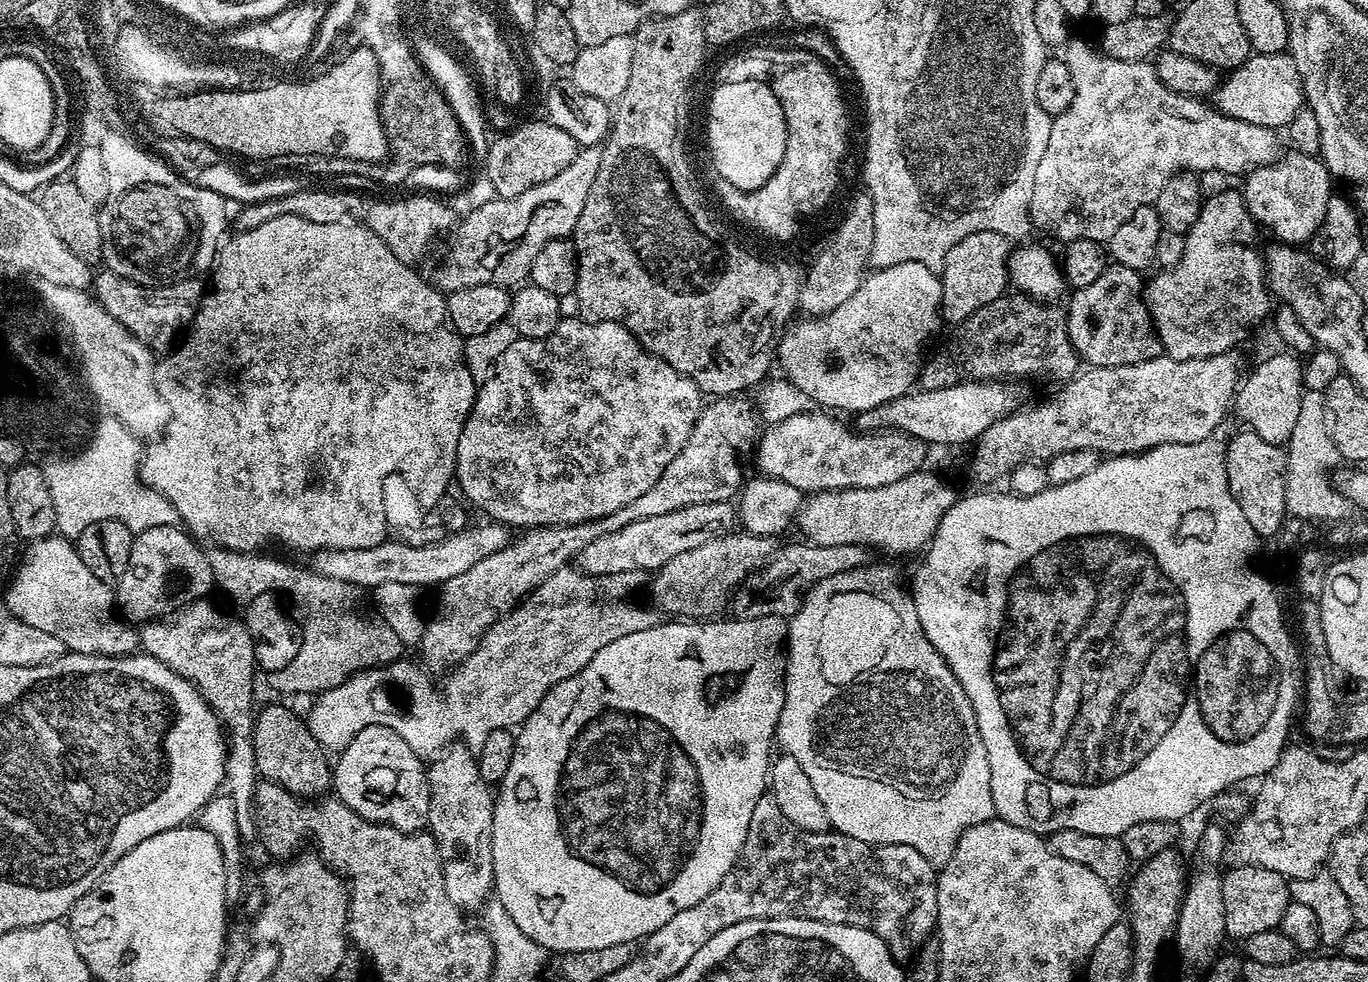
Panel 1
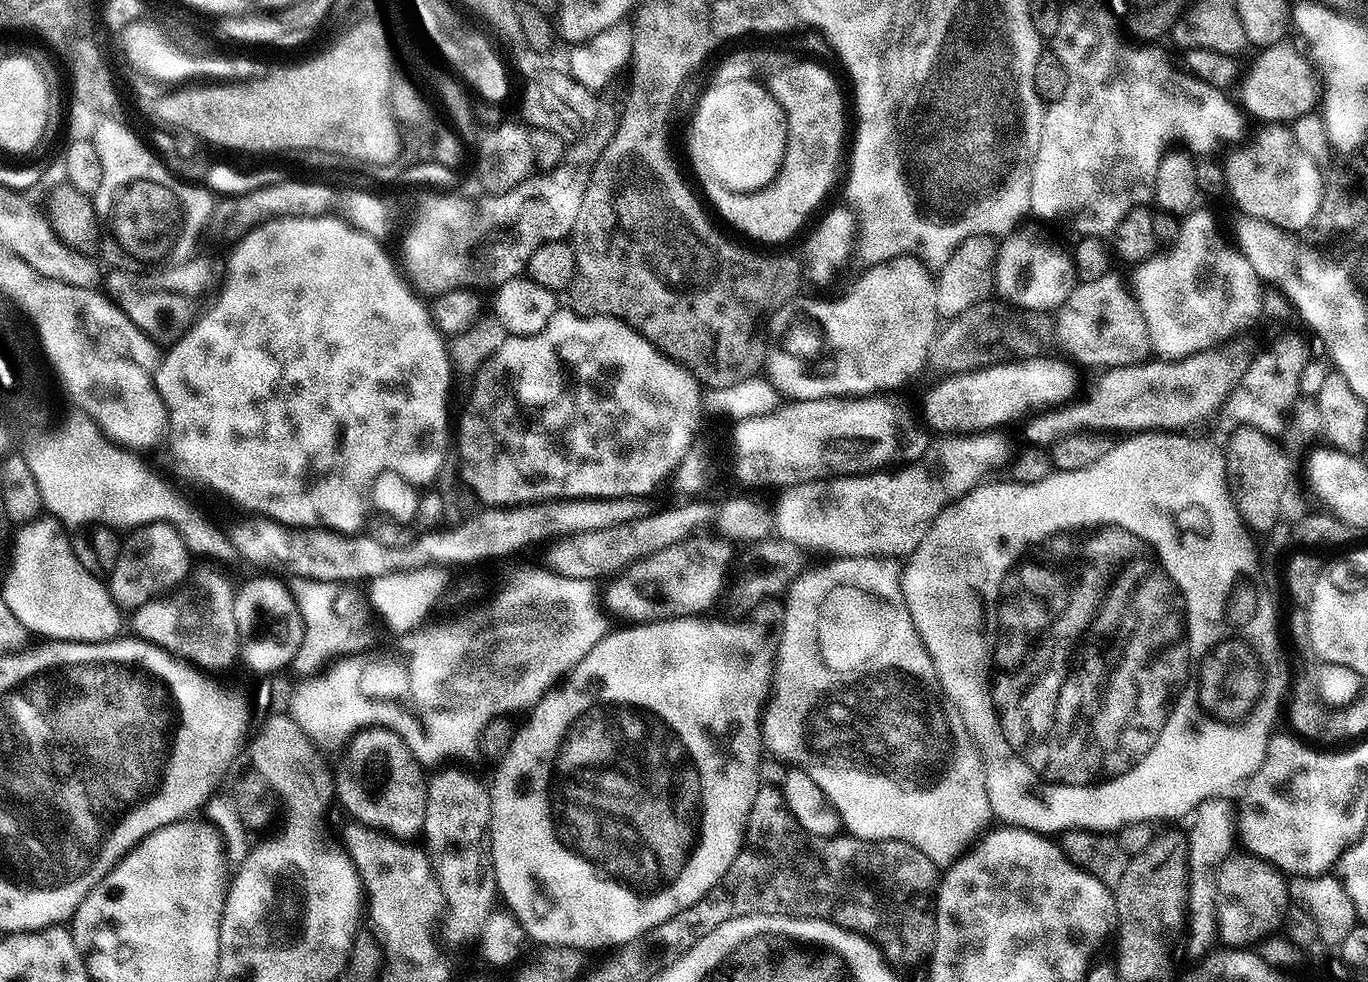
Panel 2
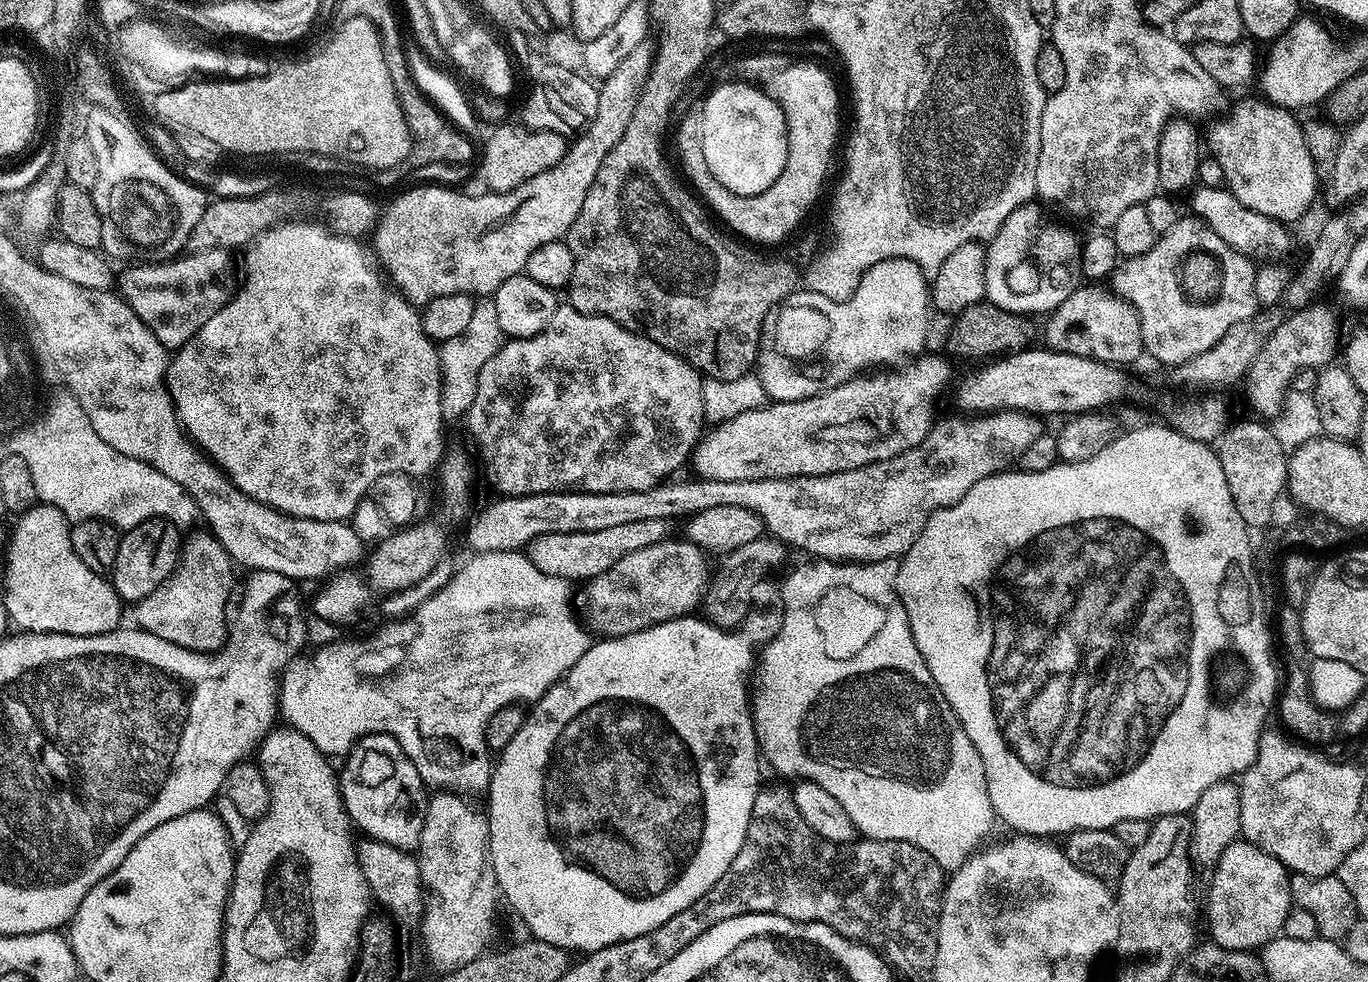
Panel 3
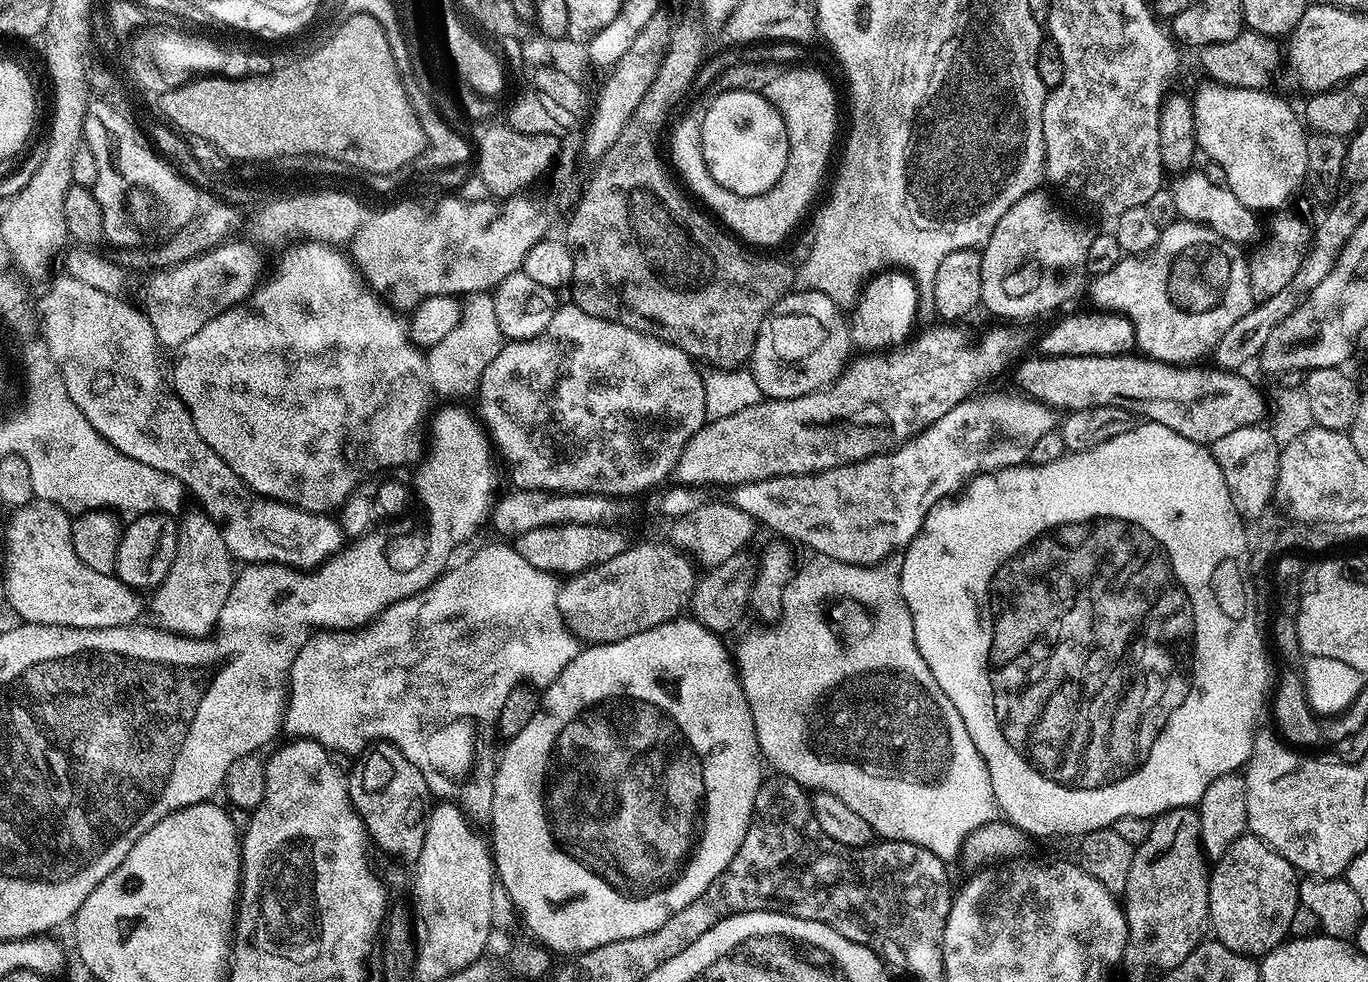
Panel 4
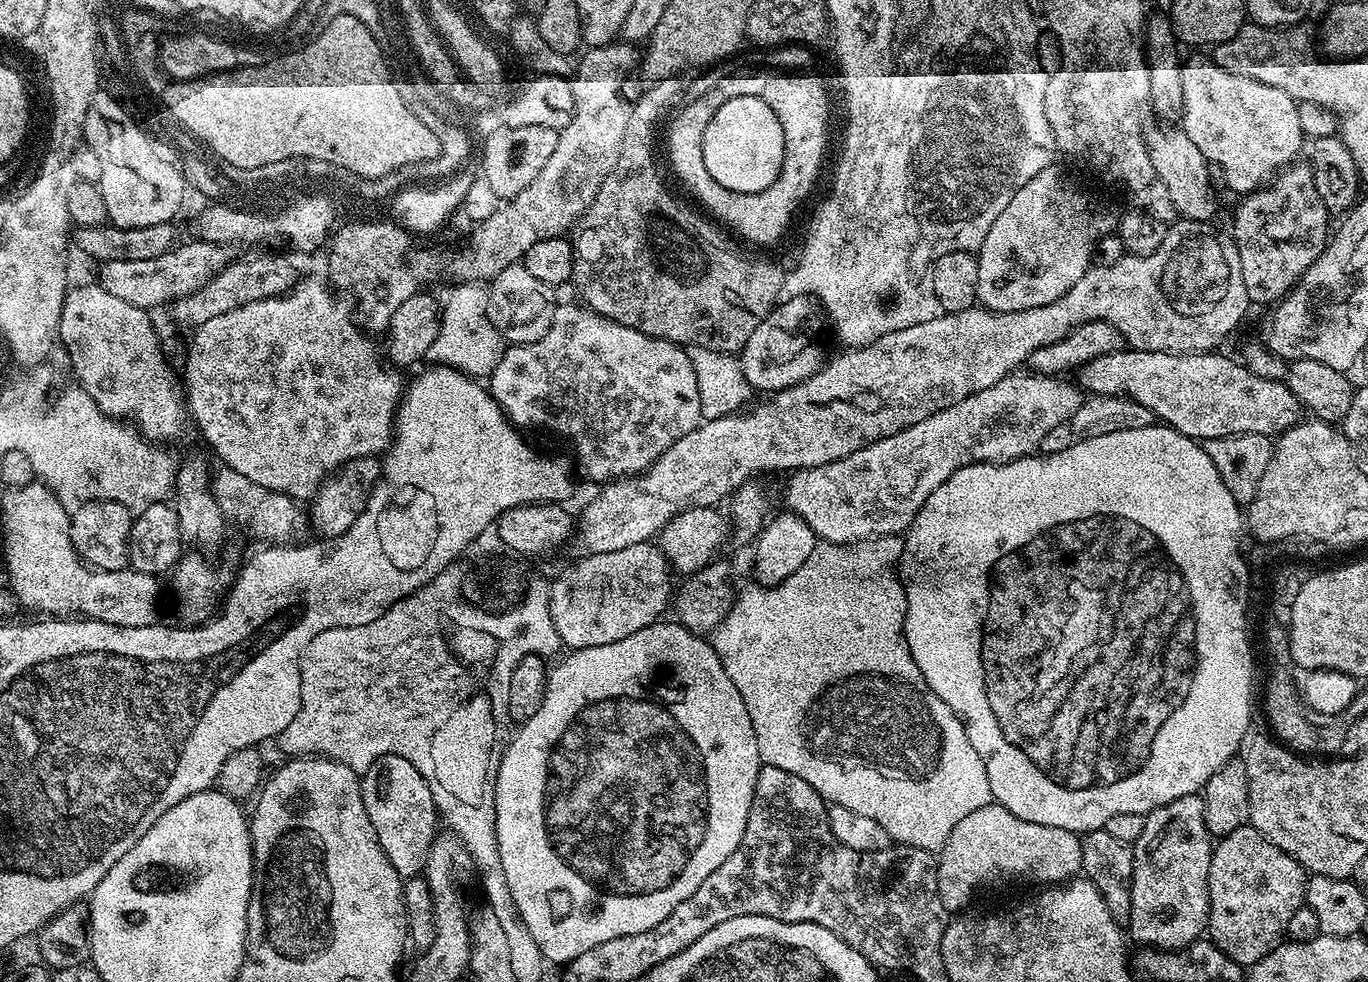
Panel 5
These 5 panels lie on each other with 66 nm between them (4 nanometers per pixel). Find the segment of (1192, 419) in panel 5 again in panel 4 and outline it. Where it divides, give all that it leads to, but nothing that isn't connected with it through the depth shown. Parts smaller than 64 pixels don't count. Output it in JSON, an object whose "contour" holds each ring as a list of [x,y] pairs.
{"contour":[[[1143,354],[1126,356],[1049,356],[1019,361],[1016,380],[1023,395],[1041,400],[1065,413],[1094,406],[1123,404],[1145,421],[1161,424],[1186,438],[1190,444],[1210,446],[1242,426],[1260,424],[1264,396],[1239,371],[1219,366],[1181,366],[1151,359]]]}

